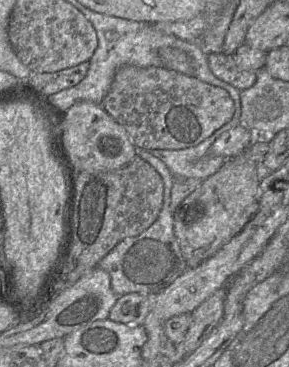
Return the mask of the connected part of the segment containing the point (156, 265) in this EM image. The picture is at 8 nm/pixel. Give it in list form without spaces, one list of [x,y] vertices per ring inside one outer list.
[[[165,202],[158,218],[149,228],[138,236],[118,242],[98,266],[109,274],[111,289],[117,297],[128,293],[155,294],[179,277],[187,269],[187,264],[174,236],[169,202]]]

